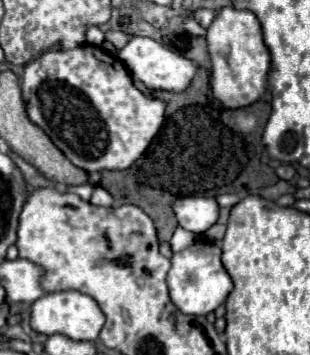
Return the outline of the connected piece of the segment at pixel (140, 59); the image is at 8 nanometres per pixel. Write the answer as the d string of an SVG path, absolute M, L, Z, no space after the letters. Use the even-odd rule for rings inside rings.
M132 37L124 49L118 51L118 57L126 63L132 71L134 79L140 79L146 87L152 89L166 89L166 91L180 91L186 89L196 73L196 65L182 57L182 54L173 47L154 41L150 37Z

